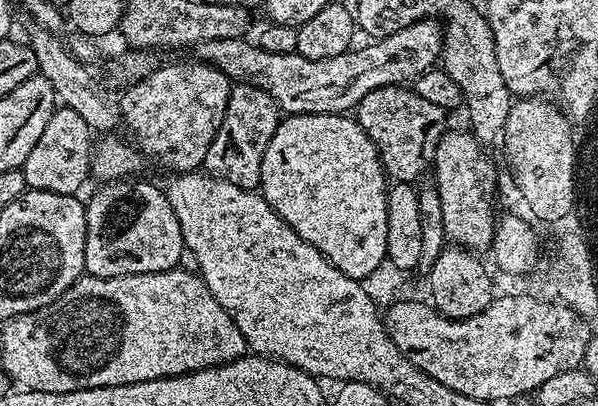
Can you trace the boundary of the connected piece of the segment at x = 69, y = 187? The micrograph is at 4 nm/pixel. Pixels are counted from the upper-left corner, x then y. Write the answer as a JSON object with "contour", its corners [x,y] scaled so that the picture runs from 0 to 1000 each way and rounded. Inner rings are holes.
{"contour":[[[92,264],[87,291],[80,291],[80,310],[74,310],[74,330],[67,330],[60,362],[54,379],[47,379],[35,416],[45,466],[109,483],[135,475],[144,441],[149,446],[154,433],[151,397],[157,382],[159,352],[147,300],[140,300],[140,291],[127,281],[127,271]]]}

